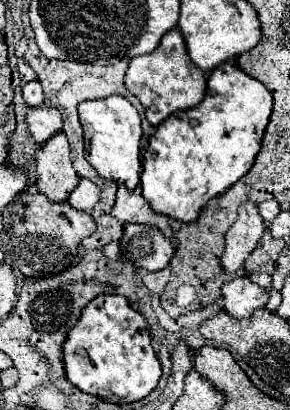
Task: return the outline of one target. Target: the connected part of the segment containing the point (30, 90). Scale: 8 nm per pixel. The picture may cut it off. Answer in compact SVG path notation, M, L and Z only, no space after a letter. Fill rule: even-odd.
M32 80L32 82L24 84L22 96L24 96L24 100L26 100L28 106L40 106L42 100L44 100L44 92L42 92L40 82L38 80Z

